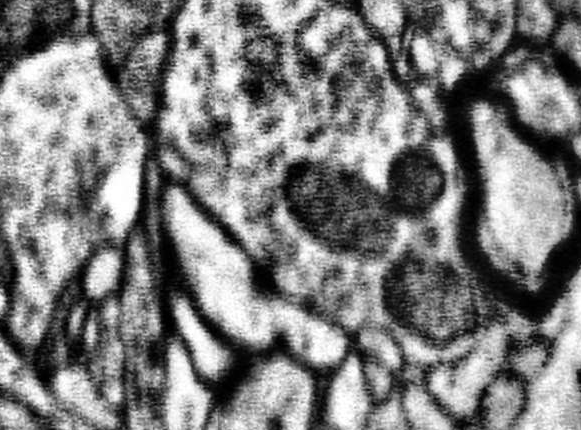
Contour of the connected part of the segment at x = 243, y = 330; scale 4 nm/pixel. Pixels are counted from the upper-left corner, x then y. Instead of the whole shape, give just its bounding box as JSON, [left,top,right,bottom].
[161,185,351,372]

